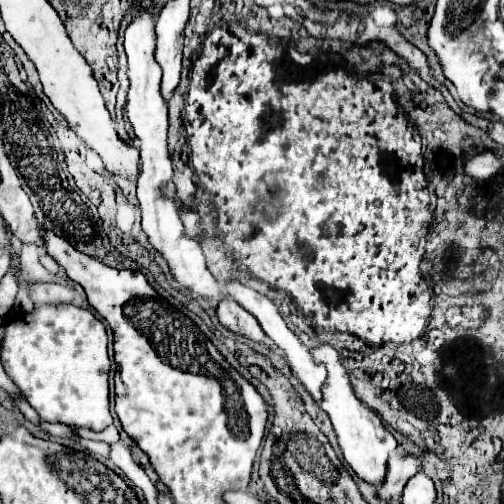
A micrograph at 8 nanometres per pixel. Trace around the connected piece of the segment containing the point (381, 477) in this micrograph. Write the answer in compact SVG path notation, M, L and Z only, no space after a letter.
M324 344L316 350L312 350L314 354L314 360L320 360L326 364L328 368L328 382L326 382L326 390L324 390L324 398L320 402L320 408L330 416L332 420L332 426L336 430L336 436L338 436L338 444L342 448L342 454L346 458L346 462L350 464L350 468L356 472L358 478L374 484L374 486L380 486L384 480L386 480L386 472L388 472L388 456L390 452L396 448L396 438L392 436L392 432L382 424L382 418L372 410L368 408L364 402L360 402L356 396L354 396L354 390L348 382L348 376L346 376L346 370L340 362L340 356L338 352Z

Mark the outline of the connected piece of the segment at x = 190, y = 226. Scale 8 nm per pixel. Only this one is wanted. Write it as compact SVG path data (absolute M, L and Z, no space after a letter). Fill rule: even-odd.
M180 208L180 218L182 218L182 222L184 222L186 232L188 232L190 236L198 238L198 214L192 212L192 210L182 210L182 208Z

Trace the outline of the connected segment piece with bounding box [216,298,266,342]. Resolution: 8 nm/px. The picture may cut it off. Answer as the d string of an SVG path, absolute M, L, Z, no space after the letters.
M224 298L218 308L216 308L216 316L220 320L222 326L226 326L228 330L232 332L238 332L238 334L244 334L246 338L250 340L256 340L256 342L262 342L266 338L266 334L262 332L260 324L256 322L256 318L246 312L238 302L234 302L232 298Z

